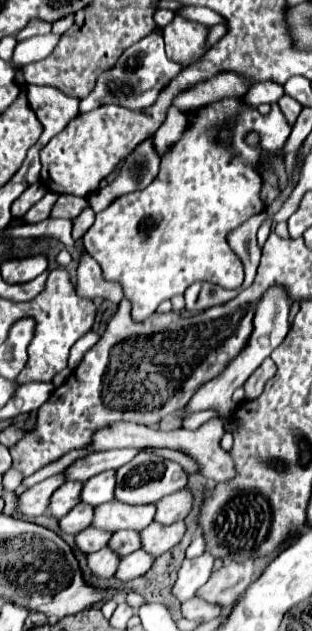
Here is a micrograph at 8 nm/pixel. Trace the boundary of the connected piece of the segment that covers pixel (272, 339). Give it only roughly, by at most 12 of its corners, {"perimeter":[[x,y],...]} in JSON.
{"perimeter":[[269,287],[243,351],[187,403],[227,417],[233,391],[283,343],[291,297]]}

